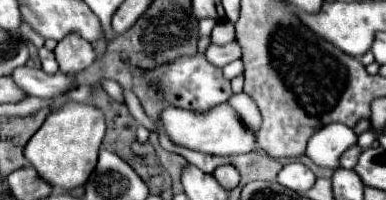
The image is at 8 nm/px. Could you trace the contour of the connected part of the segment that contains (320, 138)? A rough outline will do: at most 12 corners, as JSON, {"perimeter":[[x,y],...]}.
{"perimeter":[[343,124],[323,126],[307,144],[307,156],[337,168],[339,156],[357,144]]}

